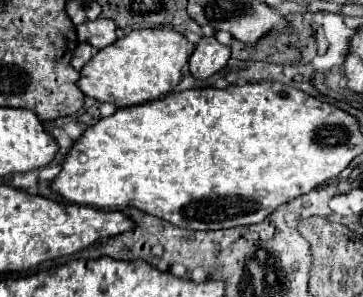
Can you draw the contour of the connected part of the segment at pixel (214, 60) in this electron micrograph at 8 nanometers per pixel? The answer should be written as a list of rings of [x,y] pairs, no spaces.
[[[202,38],[190,56],[188,70],[196,80],[208,80],[228,66],[230,48],[222,46],[216,38]]]

